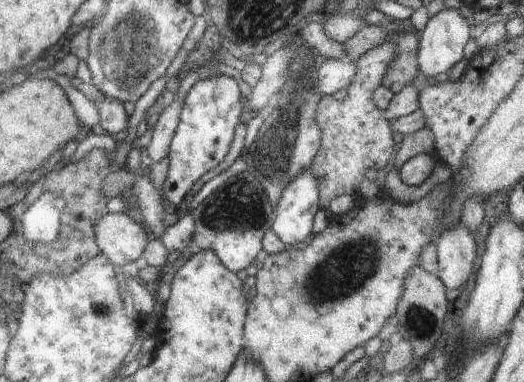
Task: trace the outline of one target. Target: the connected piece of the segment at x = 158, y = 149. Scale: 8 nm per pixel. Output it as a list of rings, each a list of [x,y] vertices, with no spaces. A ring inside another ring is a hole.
[[[193,68],[187,72],[184,82],[181,82],[173,102],[160,114],[153,128],[151,142],[146,147],[153,162],[158,162],[168,156],[171,138],[179,123],[179,116],[184,106],[186,95],[196,81],[198,81],[198,75]]]

